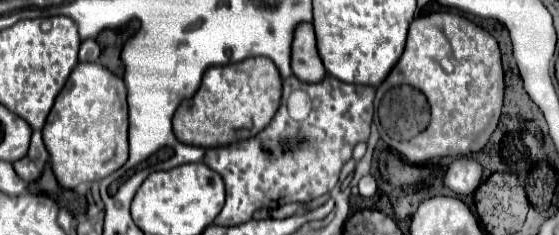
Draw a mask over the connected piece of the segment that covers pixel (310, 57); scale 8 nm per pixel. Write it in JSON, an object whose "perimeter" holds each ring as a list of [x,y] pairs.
{"perimeter":[[[299,24],[299,28],[295,30],[291,66],[293,66],[293,74],[303,82],[315,84],[325,78],[327,70],[319,58],[317,46],[315,46],[313,24]]]}

